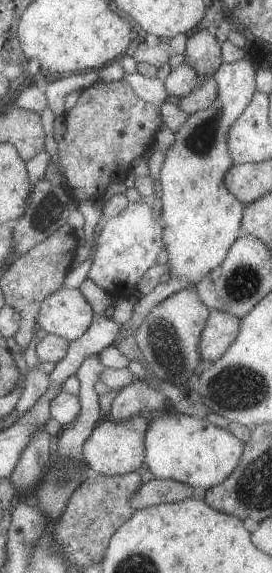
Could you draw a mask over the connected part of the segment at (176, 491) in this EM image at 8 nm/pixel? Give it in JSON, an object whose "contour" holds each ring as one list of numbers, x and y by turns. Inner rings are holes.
{"contour":[[155,478,145,483,138,495,134,495,132,504,137,510,161,504,174,504,191,499,197,495,195,486,177,481]]}

